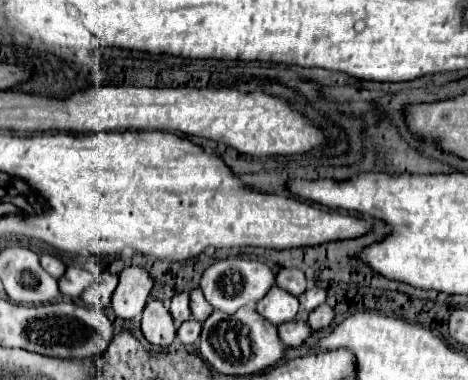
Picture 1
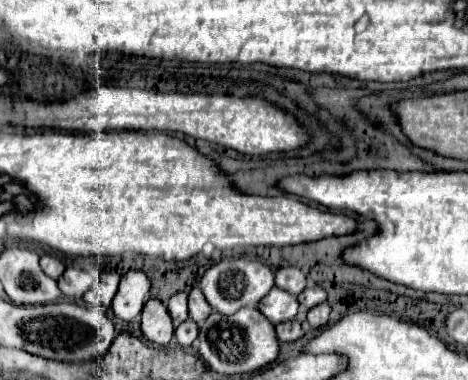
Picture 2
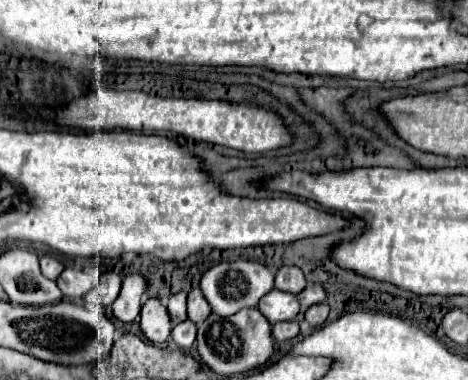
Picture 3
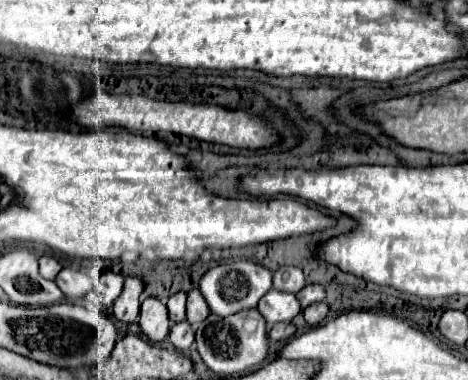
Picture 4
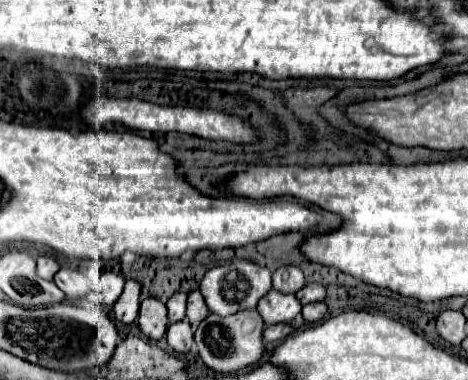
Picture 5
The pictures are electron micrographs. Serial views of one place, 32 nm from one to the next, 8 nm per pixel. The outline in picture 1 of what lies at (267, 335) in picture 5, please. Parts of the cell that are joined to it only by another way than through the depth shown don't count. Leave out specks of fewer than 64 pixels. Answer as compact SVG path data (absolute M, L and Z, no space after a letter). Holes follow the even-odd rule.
M286 322L282 326L278 326L280 338L286 346L302 346L306 342L306 338L312 334L312 328L308 326L308 322Z

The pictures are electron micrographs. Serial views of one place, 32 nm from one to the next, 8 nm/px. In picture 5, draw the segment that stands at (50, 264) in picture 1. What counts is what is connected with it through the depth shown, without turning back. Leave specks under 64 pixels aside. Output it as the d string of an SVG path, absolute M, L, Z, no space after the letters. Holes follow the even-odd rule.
M40 256L38 258L38 276L44 280L52 280L54 274L60 270L60 264L50 258L50 256Z

